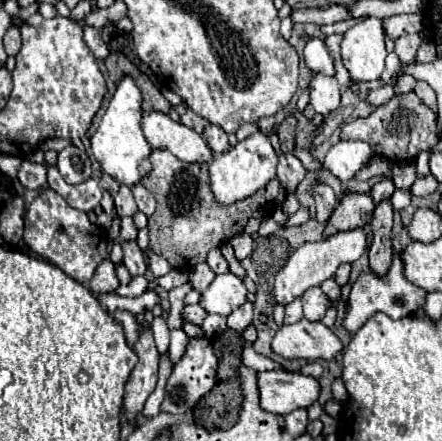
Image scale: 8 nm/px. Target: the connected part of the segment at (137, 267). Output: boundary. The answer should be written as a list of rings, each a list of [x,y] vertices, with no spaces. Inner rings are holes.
[[[126,241],[122,245],[124,249],[124,265],[126,269],[130,271],[130,275],[146,275],[148,273],[148,267],[146,267],[146,261],[144,261],[144,255],[140,251],[140,247],[136,245],[136,241]]]

